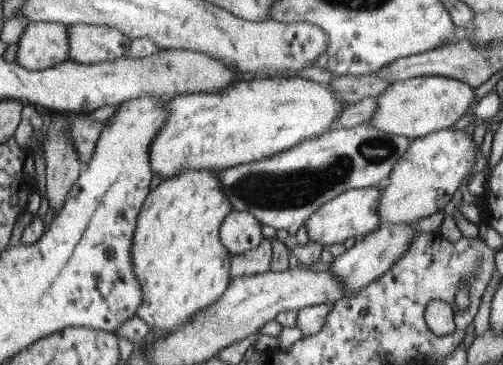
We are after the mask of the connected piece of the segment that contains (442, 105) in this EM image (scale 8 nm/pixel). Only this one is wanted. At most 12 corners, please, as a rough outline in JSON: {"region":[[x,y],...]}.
{"region":[[440,75],[397,80],[366,125],[421,138],[454,126],[476,87]]}

